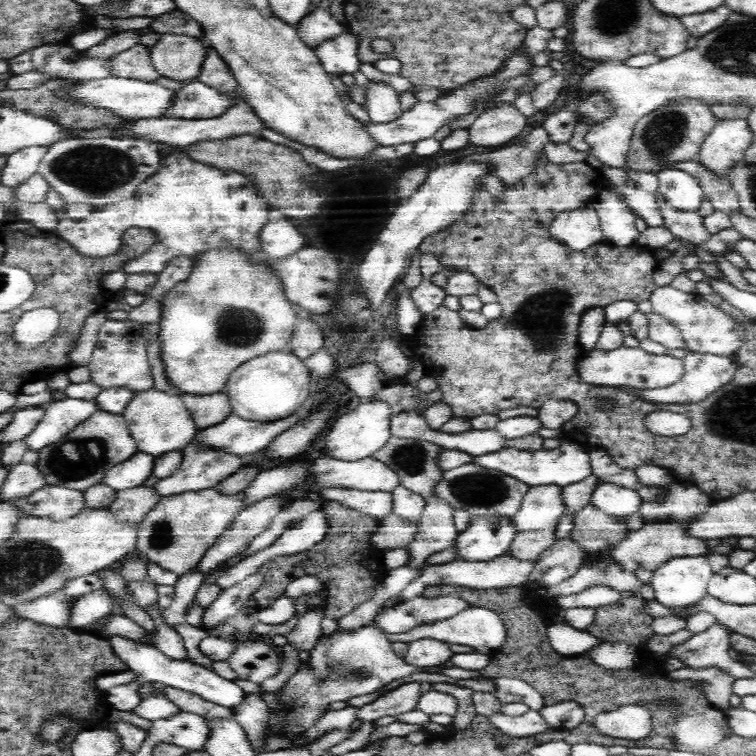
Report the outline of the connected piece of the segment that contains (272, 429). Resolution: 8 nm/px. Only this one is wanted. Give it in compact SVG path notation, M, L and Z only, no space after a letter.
M230 414L226 420L205 428L201 433L207 442L216 448L223 448L236 454L254 454L273 444L289 428L300 424L298 414L290 414L278 420L248 420L237 414Z

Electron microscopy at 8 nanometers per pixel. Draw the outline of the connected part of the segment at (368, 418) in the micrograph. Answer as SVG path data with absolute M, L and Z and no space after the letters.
M382 402L358 405L354 410L341 414L326 437L328 456L346 461L371 456L372 452L376 452L388 442L391 434L390 423L390 407Z

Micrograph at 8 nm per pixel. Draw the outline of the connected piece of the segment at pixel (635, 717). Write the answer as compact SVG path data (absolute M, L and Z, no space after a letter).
M628 704L596 714L593 723L602 734L634 741L646 738L651 733L652 718L646 708Z

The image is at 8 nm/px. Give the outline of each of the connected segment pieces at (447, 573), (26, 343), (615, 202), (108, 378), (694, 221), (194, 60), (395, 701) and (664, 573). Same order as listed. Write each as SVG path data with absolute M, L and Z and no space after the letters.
M511 553L498 556L491 560L456 559L453 562L432 565L422 573L420 578L408 585L397 598L398 601L408 600L412 596L420 596L424 586L428 584L460 584L472 588L502 588L524 585L531 582L531 574L536 565L534 560L522 560Z
M44 306L34 310L21 310L24 312L18 322L14 324L14 342L18 348L28 348L33 351L50 342L58 331L59 313L52 307Z
M607 187L596 198L598 202L591 206L600 217L603 236L618 246L634 244L639 235L634 226L636 215L630 211L622 196Z
M105 318L97 334L94 352L87 364L91 370L92 381L102 386L103 389L126 388L135 393L155 388L147 344L140 338L142 327L142 324L130 319Z
M655 193L658 206L664 217L663 226L675 236L687 243L704 244L713 235L703 225L703 218L697 212L684 212L670 206L670 203L661 195Z
M163 33L159 36L158 41L148 48L152 67L155 68L159 77L184 84L185 82L197 80L210 51L212 51L212 47L204 41L203 36L194 37L188 34L176 33Z
M419 683L400 684L398 687L380 695L372 702L365 704L358 711L357 719L375 720L385 716L394 716L410 712L421 696Z
M704 556L673 557L652 570L654 600L666 606L692 604L707 593L706 586L714 573Z

